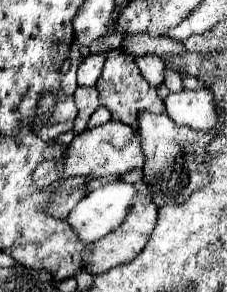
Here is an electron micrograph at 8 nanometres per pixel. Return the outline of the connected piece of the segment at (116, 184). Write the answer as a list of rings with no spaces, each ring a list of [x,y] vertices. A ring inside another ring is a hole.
[[[110,181],[110,183],[104,183],[102,187],[94,189],[92,193],[88,193],[68,215],[68,223],[70,227],[86,241],[86,243],[94,243],[98,239],[102,239],[104,235],[108,235],[110,231],[118,229],[128,211],[132,209],[132,203],[134,203],[134,197],[136,197],[136,187],[132,183],[124,183],[124,181]]]

